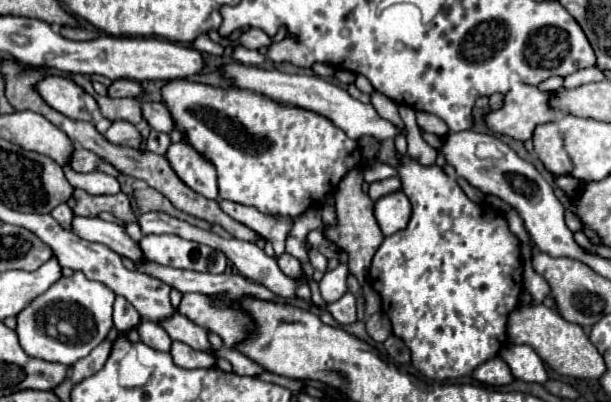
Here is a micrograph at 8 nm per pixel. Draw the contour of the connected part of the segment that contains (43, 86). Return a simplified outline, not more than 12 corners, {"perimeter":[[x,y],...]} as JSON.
{"perimeter":[[48,75],[36,89],[52,109],[92,121],[96,99],[66,77]]}

